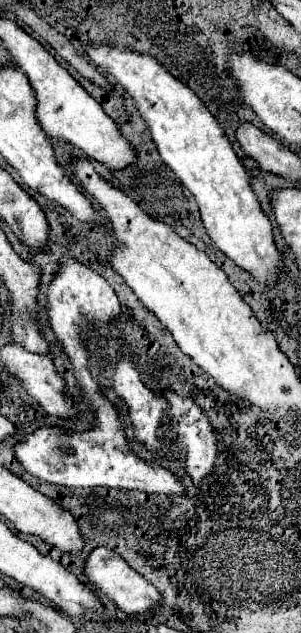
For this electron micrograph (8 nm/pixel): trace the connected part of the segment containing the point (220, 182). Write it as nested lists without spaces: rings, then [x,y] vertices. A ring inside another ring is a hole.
[[[87,44],[85,54],[95,66],[109,72],[133,98],[143,122],[151,132],[161,160],[195,196],[201,220],[213,244],[235,264],[249,270],[261,284],[273,284],[281,256],[273,242],[271,222],[263,214],[259,200],[251,190],[249,174],[225,138],[223,128],[201,104],[195,92],[171,76],[171,72],[153,56],[143,52],[123,46]]]

